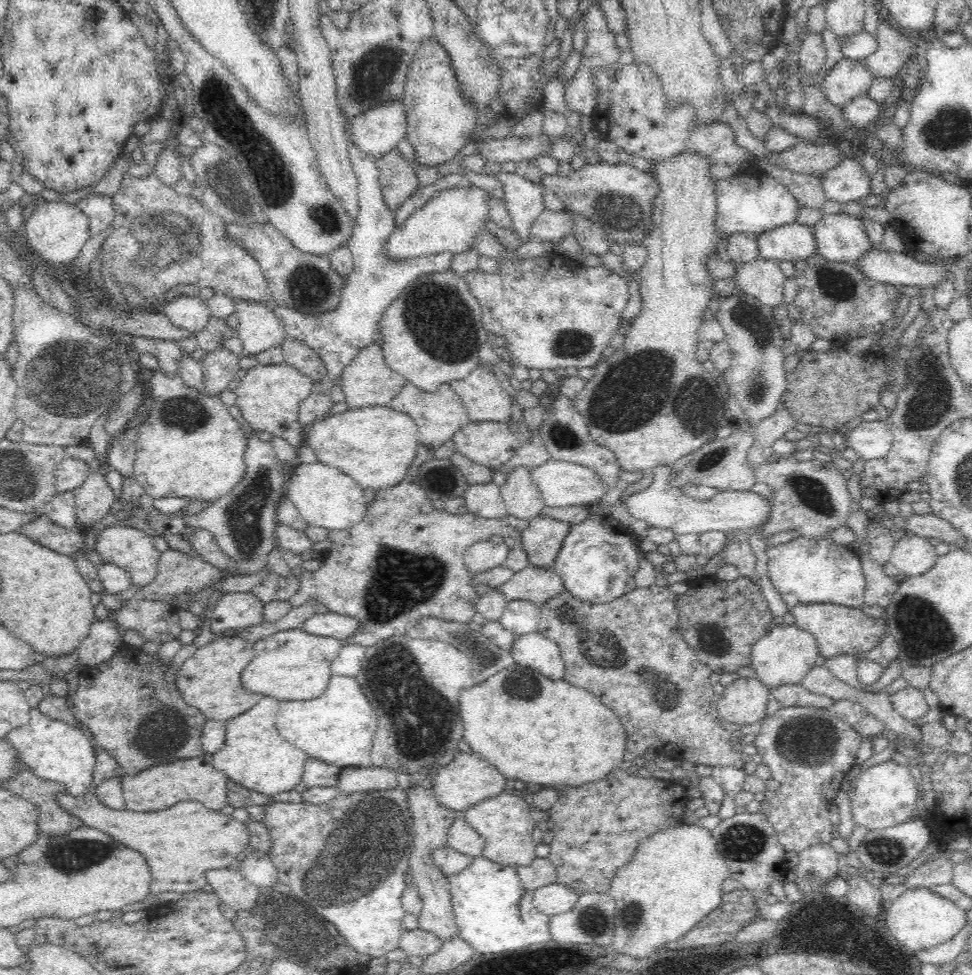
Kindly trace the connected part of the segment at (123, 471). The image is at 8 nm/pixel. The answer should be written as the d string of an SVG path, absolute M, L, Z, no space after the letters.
M130 428L125 430L107 452L107 463L124 478L128 478L128 476L132 477L136 449L137 429Z

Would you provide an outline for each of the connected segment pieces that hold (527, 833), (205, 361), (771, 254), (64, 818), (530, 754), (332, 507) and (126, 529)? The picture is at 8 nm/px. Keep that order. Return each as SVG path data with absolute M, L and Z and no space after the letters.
M504 792L496 798L488 798L484 802L478 802L466 810L467 824L476 830L485 842L484 857L499 865L515 869L521 866L530 866L530 863L536 858L534 854L536 844L532 841L535 822L530 816L532 807L528 804L528 800L528 798Z
M226 348L208 352L201 361L204 394L218 397L224 390L232 388L236 382L234 374L241 368L238 356Z
M796 223L777 226L757 236L759 257L777 261L803 261L817 253L811 227Z
M18 759L18 776L14 780L4 782L1 788L20 796L38 810L39 834L58 838L84 826L80 819L72 817L58 805L58 794L66 794L66 787L56 782L41 780L20 759Z
M515 662L511 667L506 667L500 672L489 676L479 685L475 683L470 688L462 689L459 694L460 716L463 723L463 740L467 742L468 749L478 754L484 761L490 765L494 765L500 770L500 774L506 779L514 780L518 784L532 783L540 784L550 788L556 787L578 787L586 785L590 782L596 782L604 779L608 774L612 774L614 770L620 769L620 764L624 761L627 746L627 731L622 726L621 719L610 707L604 706L589 690L572 686L568 681L562 679L551 679L542 676L539 672L531 668L518 666Z
M318 460L308 464L301 463L292 468L287 479L284 498L295 504L301 518L308 525L324 528L328 532L351 529L365 516L367 504L363 495L364 490L353 478L334 466L328 466Z
M113 525L102 529L96 538L95 550L105 563L123 568L130 575L131 584L140 588L149 585L157 577L157 566L161 556L153 546L152 536L130 525Z

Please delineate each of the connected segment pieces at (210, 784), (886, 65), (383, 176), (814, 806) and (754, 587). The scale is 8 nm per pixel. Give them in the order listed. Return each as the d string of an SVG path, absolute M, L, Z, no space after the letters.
M203 753L198 758L186 758L170 764L150 766L135 776L122 776L122 793L126 809L133 812L170 810L178 802L198 802L206 809L220 811L228 806L228 779L214 769L213 756Z
M884 20L877 22L875 39L878 48L870 56L863 58L862 62L874 78L893 80L900 75L906 62L916 54L915 44L900 29L893 28Z
M396 148L382 154L377 159L377 167L384 202L395 213L420 188L415 172L416 165Z
M781 707L773 715L760 720L760 729L753 744L758 749L758 755L762 757L762 763L770 769L771 778L780 783L780 788L774 791L774 800L769 802L766 816L786 851L800 854L801 850L814 844L831 842L833 825L829 818L830 807L837 793L841 791L846 774L856 764L861 741L860 733L830 709Z
M749 577L726 582L707 581L690 588L676 599L679 627L684 641L696 651L698 660L709 666L711 672L736 672L751 664L754 643L775 624L768 603L760 595L760 585Z

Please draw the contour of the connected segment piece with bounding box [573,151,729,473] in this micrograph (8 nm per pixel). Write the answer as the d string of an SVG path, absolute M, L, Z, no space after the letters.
M678 153L676 156L660 159L655 162L655 167L651 174L655 178L659 191L653 200L653 209L651 214L651 225L645 232L643 238L643 245L648 251L648 256L642 270L636 273L640 278L640 294L642 295L641 310L638 314L627 317L626 329L624 331L625 340L624 344L620 348L617 348L615 352L600 361L594 366L595 375L586 381L583 389L577 393L573 402L578 413L585 419L586 427L592 437L592 440L600 446L606 447L611 450L617 458L619 465L626 472L649 472L656 466L672 466L676 460L686 456L689 453L693 453L706 443L717 442L716 430L722 428L724 423L729 420L726 411L726 397L721 390L721 386L716 381L714 373L707 366L701 364L696 357L698 339L698 330L703 324L703 316L709 305L709 302L716 298L714 291L715 282L710 277L706 267L706 260L710 258L710 254L717 252L718 248L718 229L715 225L716 214L716 182L712 179L712 173L710 170L710 159L704 155L698 155L698 153Z

